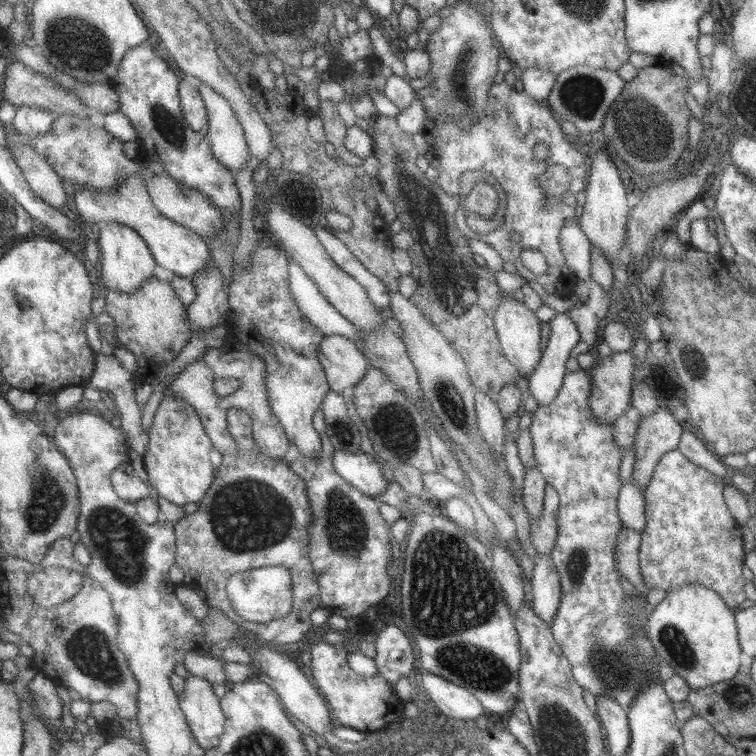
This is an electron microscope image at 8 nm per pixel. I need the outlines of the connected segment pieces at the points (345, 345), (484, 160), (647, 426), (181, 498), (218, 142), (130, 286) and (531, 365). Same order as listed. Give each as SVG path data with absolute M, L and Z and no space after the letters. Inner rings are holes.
M341 334L323 339L320 344L320 361L331 389L340 393L349 386L358 385L371 367L358 344Z
M503 80L492 86L488 110L485 115L481 115L479 123L473 123L471 129L465 129L461 124L455 123L451 115L442 116L437 133L437 144L441 146L437 150L439 177L435 182L455 198L461 198L461 174L464 172L479 173L485 182L495 186L495 190L499 192L499 210L495 215L499 219L505 217L505 222L499 223L500 228L484 235L477 234L472 230L472 226L461 222L458 228L463 230L469 240L484 240L492 244L504 261L516 266L517 273L526 278L526 282L538 282L545 293L565 299L574 294L578 278L566 266L559 245L559 230L567 220L575 216L577 194L583 194L585 191L586 173L581 154L571 146L567 135L563 134L545 103L533 99L523 90L517 92L515 87ZM539 143L548 148L545 160L537 160L533 154L533 146ZM553 164L565 166L570 175L568 188L557 204L550 204L544 189L540 187L540 177ZM515 232L520 235L520 242L508 240L511 233ZM525 250L537 250L545 257L548 268L543 275L528 275L518 258L520 251Z
M658 406L651 416L640 416L636 426L633 444L635 462L631 466L630 479L645 488L661 455L676 448L683 425L665 408Z
M169 395L161 403L151 427L144 464L160 496L182 507L191 502L199 504L206 497L224 464L224 456L205 431L200 412L192 404L185 403L185 399Z
M198 84L210 116L210 128L206 138L212 144L219 161L236 175L252 158L244 125L229 100L209 84Z
M111 222L101 225L100 234L97 246L103 257L101 275L109 290L135 293L139 287L145 286L145 283L153 278L157 262L140 232L119 222Z
M510 296L501 303L496 314L496 328L503 352L508 356L521 375L529 375L535 370L539 360L539 320L533 310Z

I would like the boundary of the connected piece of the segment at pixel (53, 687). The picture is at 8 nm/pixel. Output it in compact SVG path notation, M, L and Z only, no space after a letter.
M38 673L30 685L37 709L47 719L61 720L61 716L63 716L63 700L57 694L58 685L56 682L45 674Z

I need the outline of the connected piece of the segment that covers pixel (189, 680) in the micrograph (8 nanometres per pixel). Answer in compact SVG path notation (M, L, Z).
M187 674L180 705L193 735L205 750L215 748L226 732L226 717L222 699L213 692L213 684L203 676Z

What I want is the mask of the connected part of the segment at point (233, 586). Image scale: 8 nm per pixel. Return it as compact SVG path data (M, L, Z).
M261 567L237 573L229 579L229 598L237 612L251 623L271 622L291 614L294 609L293 573L289 568Z

